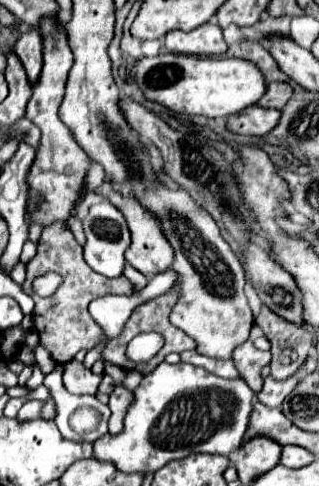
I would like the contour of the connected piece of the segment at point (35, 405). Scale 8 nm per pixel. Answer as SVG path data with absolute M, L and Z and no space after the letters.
M27 402L27 404L19 410L17 420L19 420L19 422L29 422L29 420L37 418L37 414L41 412L41 404L43 404L43 402Z

